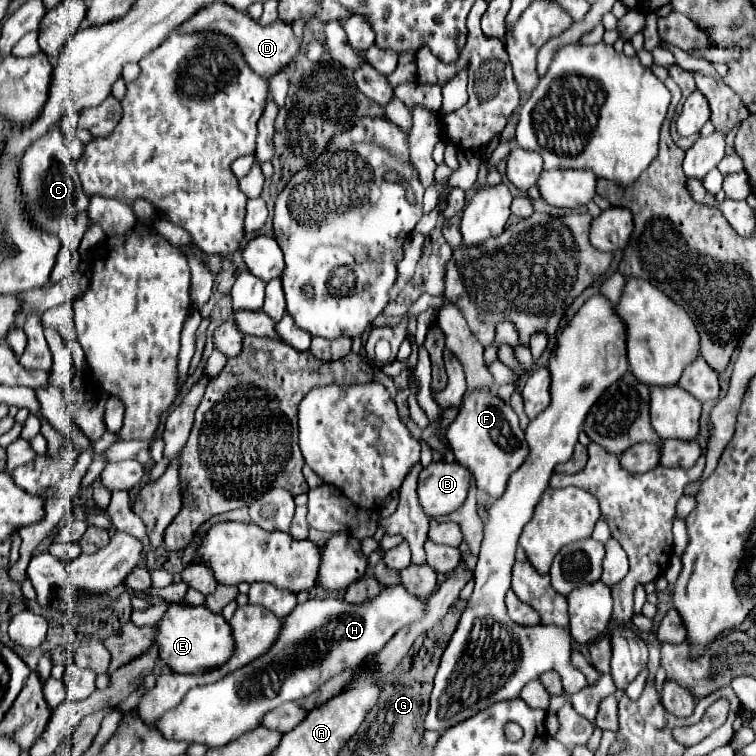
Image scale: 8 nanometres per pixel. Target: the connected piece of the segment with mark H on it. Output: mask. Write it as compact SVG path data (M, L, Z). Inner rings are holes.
M386 586L376 598L364 600L362 604L348 604L348 602L336 600L336 598L312 598L304 604L298 604L286 618L282 618L280 634L266 654L262 654L260 658L256 658L242 670L234 670L232 674L226 674L222 680L218 680L214 684L192 688L182 698L182 702L176 706L176 710L170 710L156 722L156 728L168 740L202 742L202 744L208 744L210 748L224 746L224 744L240 738L240 734L248 734L248 730L256 730L256 726L262 724L262 718L266 712L278 708L284 702L300 700L300 698L312 694L314 690L318 690L320 684L324 684L328 678L334 678L348 668L356 668L366 656L380 652L384 648L384 644L402 626L416 622L418 618L422 618L422 614L424 614L422 600L408 594L402 586ZM288 652L320 652L320 654L312 662L308 660L308 654L306 654L302 666L296 666L294 672L292 672L292 662L290 662L290 672L286 674L284 668L288 666L288 662L284 662L284 658L288 660Z

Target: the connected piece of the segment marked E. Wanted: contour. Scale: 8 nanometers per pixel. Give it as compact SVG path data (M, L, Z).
M172 602L156 624L156 644L160 646L160 660L174 672L204 672L222 666L232 656L230 624L222 614L212 614L206 606L192 606L186 602Z

